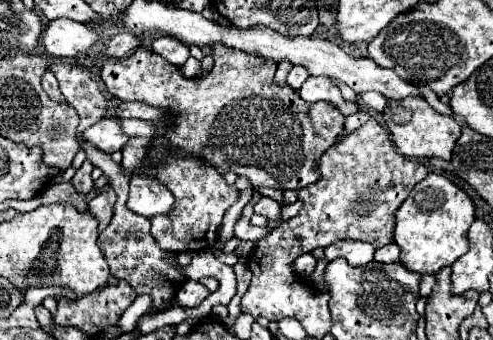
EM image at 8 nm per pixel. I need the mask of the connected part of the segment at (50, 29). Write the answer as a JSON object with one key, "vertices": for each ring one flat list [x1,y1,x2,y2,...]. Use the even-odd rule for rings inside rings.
{"vertices":[[55,19,49,21,41,39,47,53,55,57,77,57,97,43,97,29,95,25,83,25,71,19]]}

